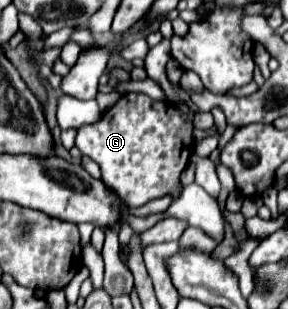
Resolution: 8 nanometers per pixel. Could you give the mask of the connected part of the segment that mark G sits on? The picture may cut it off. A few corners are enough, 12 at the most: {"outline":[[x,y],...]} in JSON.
{"outline":[[127,93],[77,149],[141,207],[183,191],[193,151],[181,109]]}

